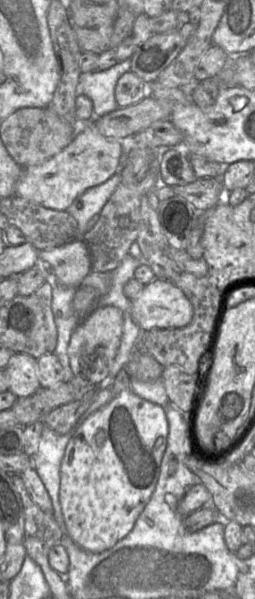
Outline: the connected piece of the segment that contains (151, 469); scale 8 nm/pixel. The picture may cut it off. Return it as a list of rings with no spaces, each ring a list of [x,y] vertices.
[[[125,390],[117,394],[105,407],[91,414],[76,428],[73,437],[66,446],[61,461],[59,500],[67,533],[77,546],[92,553],[101,553],[112,548],[132,530],[138,516],[144,509],[155,489],[159,478],[161,461],[167,447],[167,437],[168,422],[165,409],[160,405],[141,398],[131,390]]]

